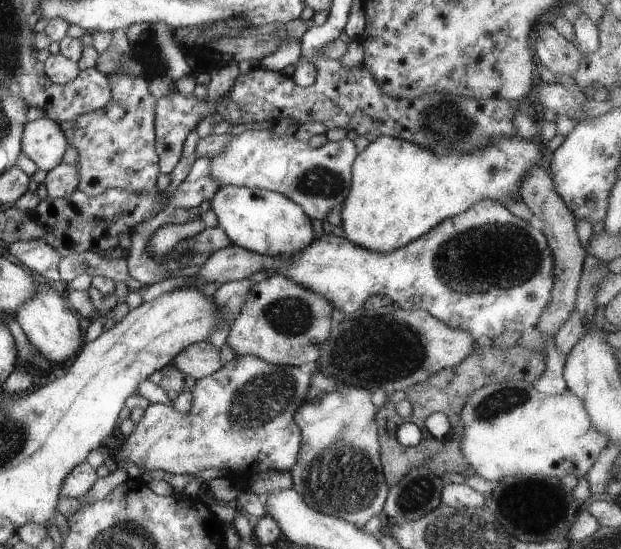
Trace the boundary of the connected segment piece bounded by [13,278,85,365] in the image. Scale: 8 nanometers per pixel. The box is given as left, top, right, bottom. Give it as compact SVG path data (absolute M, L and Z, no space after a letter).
M39 278L36 280L34 296L22 304L22 308L13 310L16 320L26 334L28 340L48 361L54 364L64 364L71 356L77 355L84 343L84 323L81 318L68 306L64 296L63 287L57 283L48 283Z

